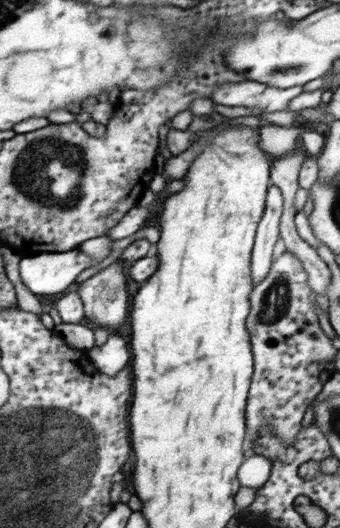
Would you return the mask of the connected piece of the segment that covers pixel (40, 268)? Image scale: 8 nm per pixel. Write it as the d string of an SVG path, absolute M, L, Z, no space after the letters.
M80 249L45 253L19 261L19 279L33 296L58 293L57 285L71 285L73 279L91 266L91 257Z

